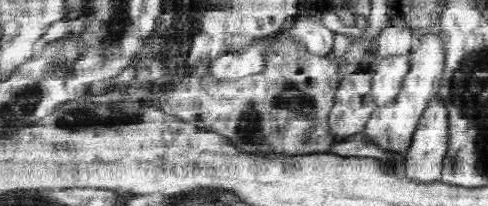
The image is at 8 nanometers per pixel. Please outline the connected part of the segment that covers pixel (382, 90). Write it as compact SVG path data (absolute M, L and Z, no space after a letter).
M411 49L378 61L378 68L373 72L372 85L378 106L389 102L400 91L404 78L411 71L412 53Z

